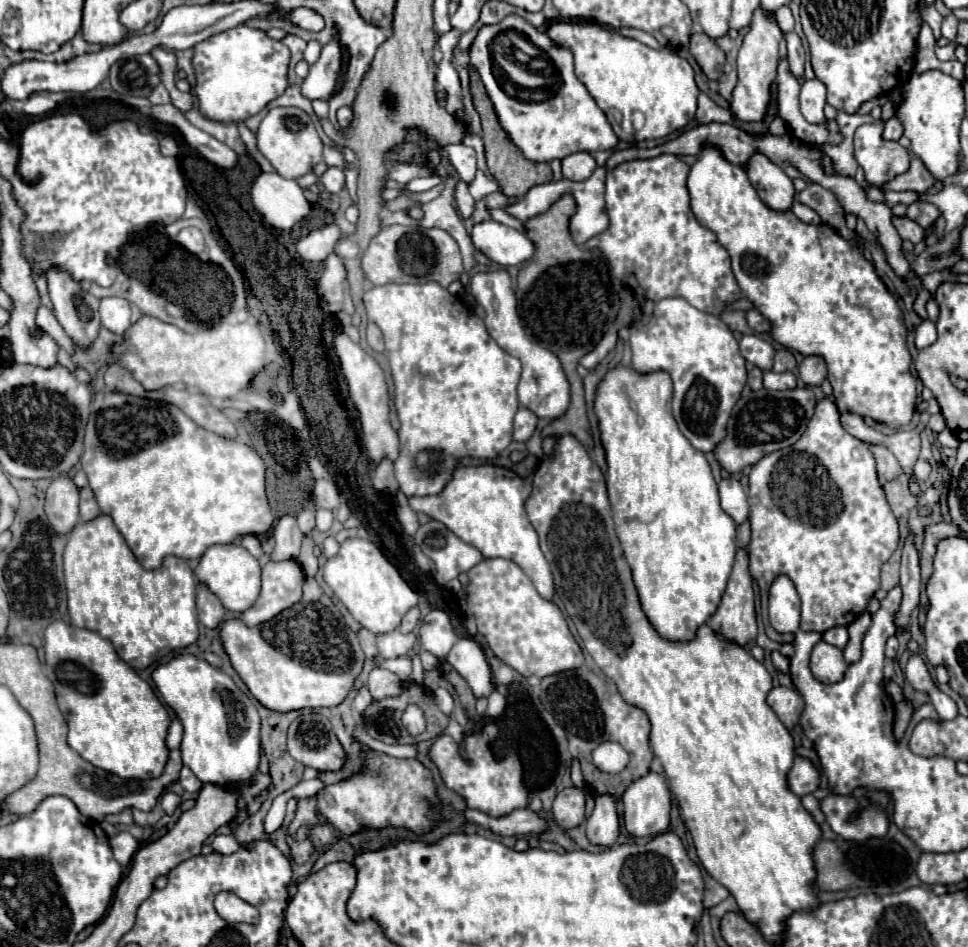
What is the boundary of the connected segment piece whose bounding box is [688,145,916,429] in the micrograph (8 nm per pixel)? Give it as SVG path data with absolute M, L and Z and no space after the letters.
M702 147L696 163L692 165L690 169L690 175L688 175L688 191L690 191L690 199L692 199L692 211L694 215L698 217L700 223L704 223L716 237L718 237L718 243L728 251L730 255L730 261L732 261L732 273L738 281L738 287L742 291L742 295L770 321L770 333L772 333L772 339L792 351L798 351L802 355L820 355L824 357L824 363L828 367L828 381L832 383L834 387L834 399L836 399L836 405L840 411L852 411L852 413L858 413L862 417L872 417L874 421L878 423L884 423L888 425L890 429L896 429L896 427L906 427L916 411L916 379L912 377L910 373L910 363L912 363L912 355L906 347L906 323L904 323L904 315L900 311L900 305L896 301L896 297L888 291L888 287L884 285L884 281L878 277L876 269L872 267L872 263L864 257L864 243L860 239L854 239L854 241L848 241L844 239L834 227L826 225L826 223L820 223L820 225L808 225L800 219L796 219L796 215L788 213L788 211L772 211L756 193L756 189L752 187L752 183L748 181L748 175L742 167L738 165L732 165L728 163L722 153L716 149L716 147Z

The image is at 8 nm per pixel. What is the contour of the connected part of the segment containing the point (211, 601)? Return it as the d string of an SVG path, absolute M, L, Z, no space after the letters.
M198 583L198 597L196 597L196 607L198 607L198 619L204 627L214 629L222 623L224 619L224 607L218 601L214 593L210 593L202 583Z

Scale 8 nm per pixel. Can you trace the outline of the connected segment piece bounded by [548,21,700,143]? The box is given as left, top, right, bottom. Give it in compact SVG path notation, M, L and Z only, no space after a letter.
M560 21L550 25L550 39L574 53L576 77L586 85L608 117L620 141L660 139L686 127L696 113L698 87L692 65L670 48L650 49L636 39L622 37L598 23Z

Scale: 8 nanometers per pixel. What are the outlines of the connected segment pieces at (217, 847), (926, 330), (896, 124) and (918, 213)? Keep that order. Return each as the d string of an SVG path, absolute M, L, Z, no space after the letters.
M214 835L214 839L212 839L210 845L212 845L214 851L224 853L224 855L230 855L230 853L234 853L240 847L238 841L232 835Z
M926 319L918 329L916 329L916 347L928 347L936 341L936 327L930 319Z
M892 117L892 119L886 121L886 127L884 127L884 139L888 139L888 141L898 141L898 139L902 137L902 131L904 131L904 127L902 127L900 119Z
M916 201L916 203L908 205L908 213L906 213L908 219L916 221L924 229L934 225L940 215L942 215L940 209L936 205L932 205L932 203L928 203L928 201Z

